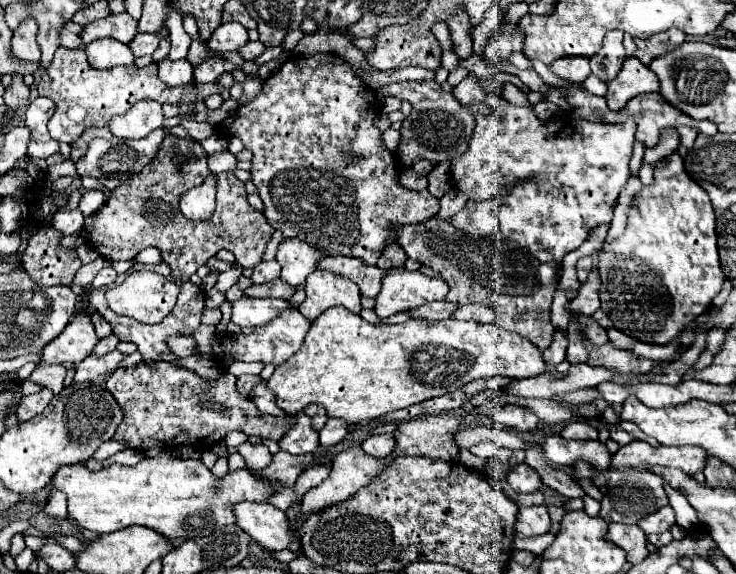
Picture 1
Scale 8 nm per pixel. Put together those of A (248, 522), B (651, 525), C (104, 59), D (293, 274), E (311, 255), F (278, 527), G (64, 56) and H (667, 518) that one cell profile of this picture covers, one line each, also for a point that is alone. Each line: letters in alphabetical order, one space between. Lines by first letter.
A F
B H
C
D E
G

